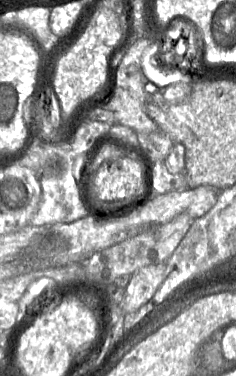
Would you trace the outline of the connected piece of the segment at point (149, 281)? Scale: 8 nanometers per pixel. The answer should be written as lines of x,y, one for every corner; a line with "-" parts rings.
166,263
148,265
133,273
125,289
124,312
136,312
149,302
161,286
165,273

